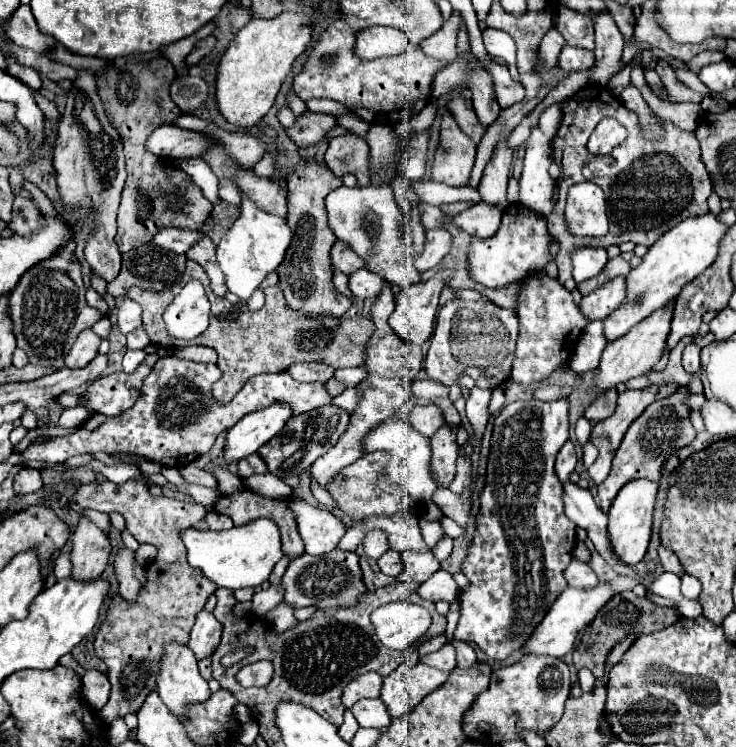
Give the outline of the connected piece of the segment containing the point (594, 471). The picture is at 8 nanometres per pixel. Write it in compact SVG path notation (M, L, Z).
M593 438L593 444L597 446L599 456L597 456L595 464L587 472L589 472L589 478L595 484L601 484L607 478L607 474L609 474L609 466L611 466L611 460L613 460L613 452L609 448L607 438Z

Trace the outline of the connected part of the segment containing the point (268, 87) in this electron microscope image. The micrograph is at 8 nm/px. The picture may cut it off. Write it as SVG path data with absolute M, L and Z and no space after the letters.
M309 10L283 12L273 20L249 20L229 42L217 66L215 98L219 114L239 128L251 128L261 122L281 88L281 82L291 72L299 54L311 44L311 22L315 14Z

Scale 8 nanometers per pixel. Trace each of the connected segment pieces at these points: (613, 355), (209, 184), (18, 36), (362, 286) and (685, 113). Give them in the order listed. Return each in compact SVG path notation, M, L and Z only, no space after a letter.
M675 300L667 302L661 310L655 310L643 322L635 324L625 336L621 336L615 342L609 342L605 346L603 358L599 364L599 372L595 376L595 384L599 390L605 392L609 388L615 388L617 384L623 384L635 376L643 376L649 370L653 370L653 366L661 360L663 350L665 350L665 340L669 336L669 326L671 326L671 318L673 318L673 306L675 306Z
M183 158L183 160L175 160L175 166L179 170L183 170L189 178L193 178L193 182L201 188L203 196L213 202L215 206L221 204L221 198L217 196L217 176L211 172L211 168L201 160L201 158Z
M19 6L9 18L9 38L23 48L29 48L37 54L49 54L55 48L57 40L53 36L45 36L31 14L31 6Z
M363 268L349 276L349 290L355 298L375 298L377 290L381 290L381 282L383 278L379 274Z
M635 66L631 72L631 83L639 88L651 110L663 119L669 119L684 131L694 132L703 116L700 105L693 103L672 103L654 96L645 81L643 67Z

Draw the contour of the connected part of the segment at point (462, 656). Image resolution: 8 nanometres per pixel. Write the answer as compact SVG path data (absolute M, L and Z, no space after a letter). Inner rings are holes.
M451 638L449 644L455 648L457 652L457 666L459 668L469 668L477 662L477 656L475 656L475 650L469 646L469 642L463 642L463 640L457 640L457 638Z

